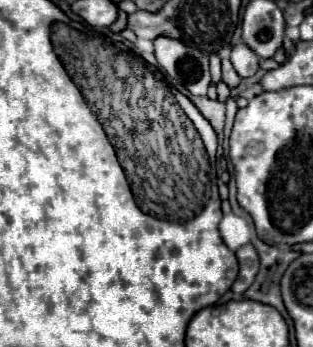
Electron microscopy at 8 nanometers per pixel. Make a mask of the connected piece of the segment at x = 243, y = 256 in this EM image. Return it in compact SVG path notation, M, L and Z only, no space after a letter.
M251 244L239 248L235 254L237 254L237 260L239 260L239 276L237 276L231 290L235 294L243 294L251 286L251 282L255 280L255 274L259 270L259 256L257 256L257 252Z

